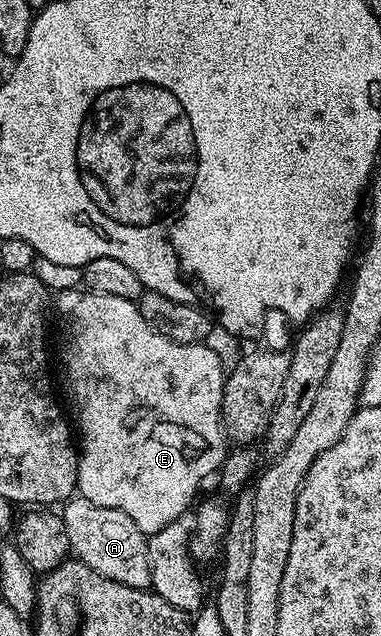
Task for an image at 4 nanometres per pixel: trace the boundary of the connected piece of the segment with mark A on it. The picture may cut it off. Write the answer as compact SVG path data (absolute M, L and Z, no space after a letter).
M78 494L65 501L60 515L64 522L64 530L68 534L70 551L77 559L84 561L92 570L96 570L96 574L112 578L112 582L120 582L133 588L150 588L147 537L136 526L136 522L128 518L128 514L96 506Z

